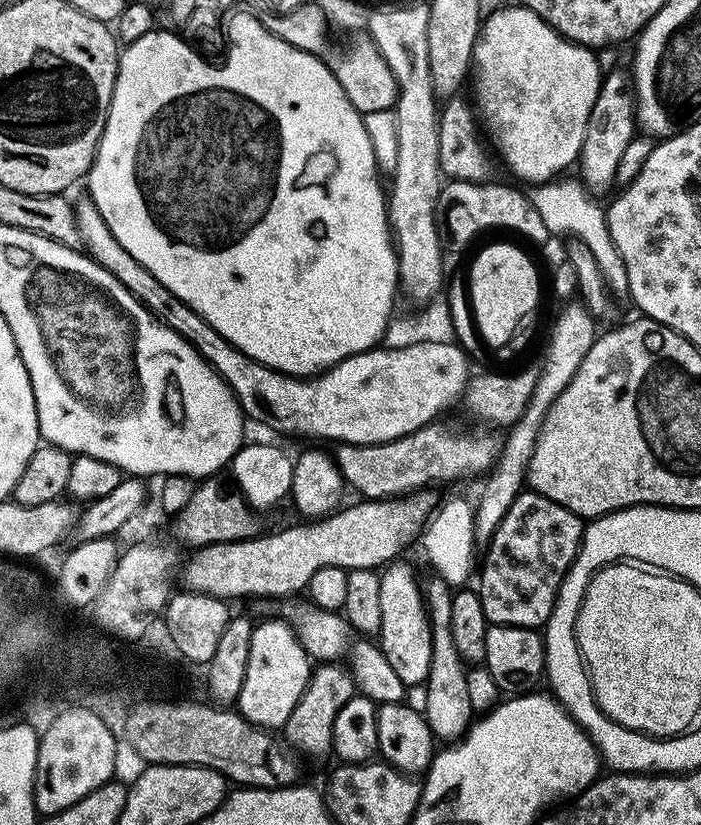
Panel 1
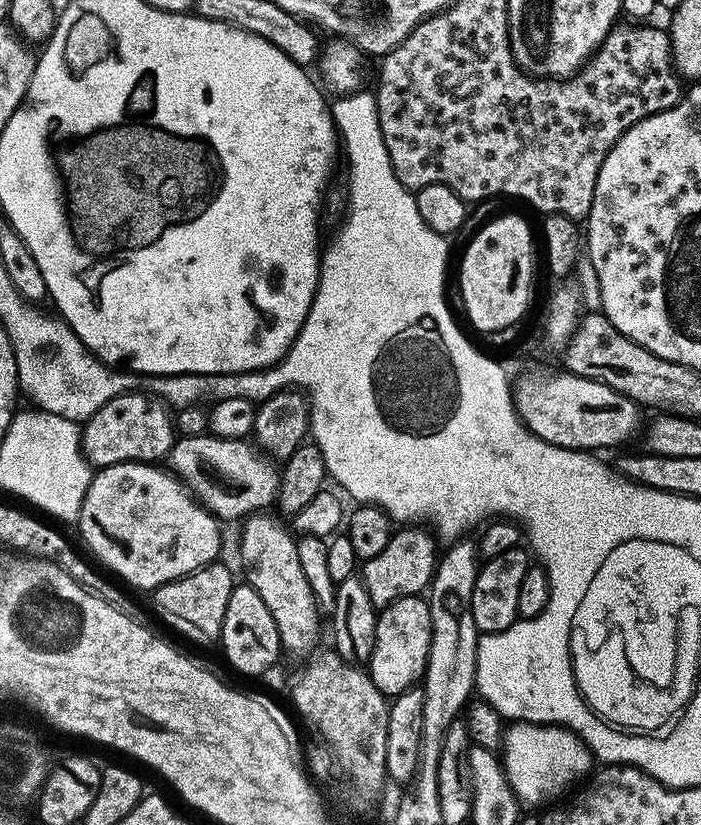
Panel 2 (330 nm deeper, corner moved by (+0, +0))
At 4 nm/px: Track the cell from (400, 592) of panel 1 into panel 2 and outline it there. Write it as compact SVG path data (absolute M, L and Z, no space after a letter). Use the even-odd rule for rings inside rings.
M420 596L402 598L380 612L378 638L370 661L370 675L374 686L389 698L400 696L417 687L428 669L432 645L432 606Z

